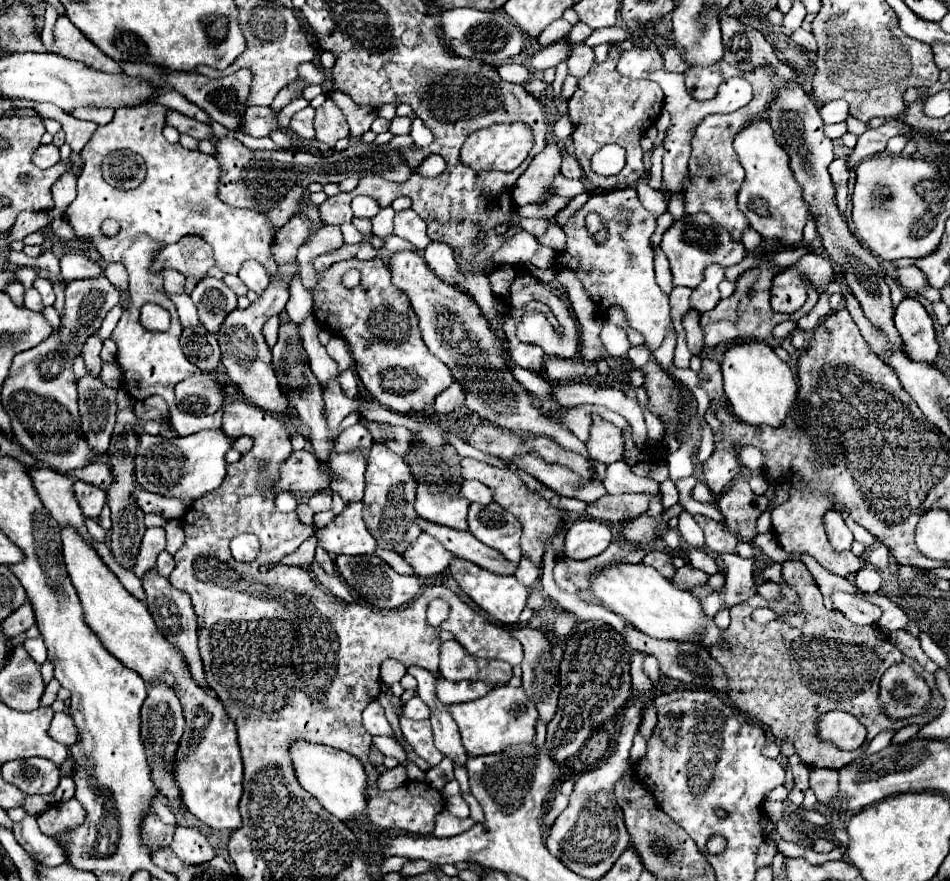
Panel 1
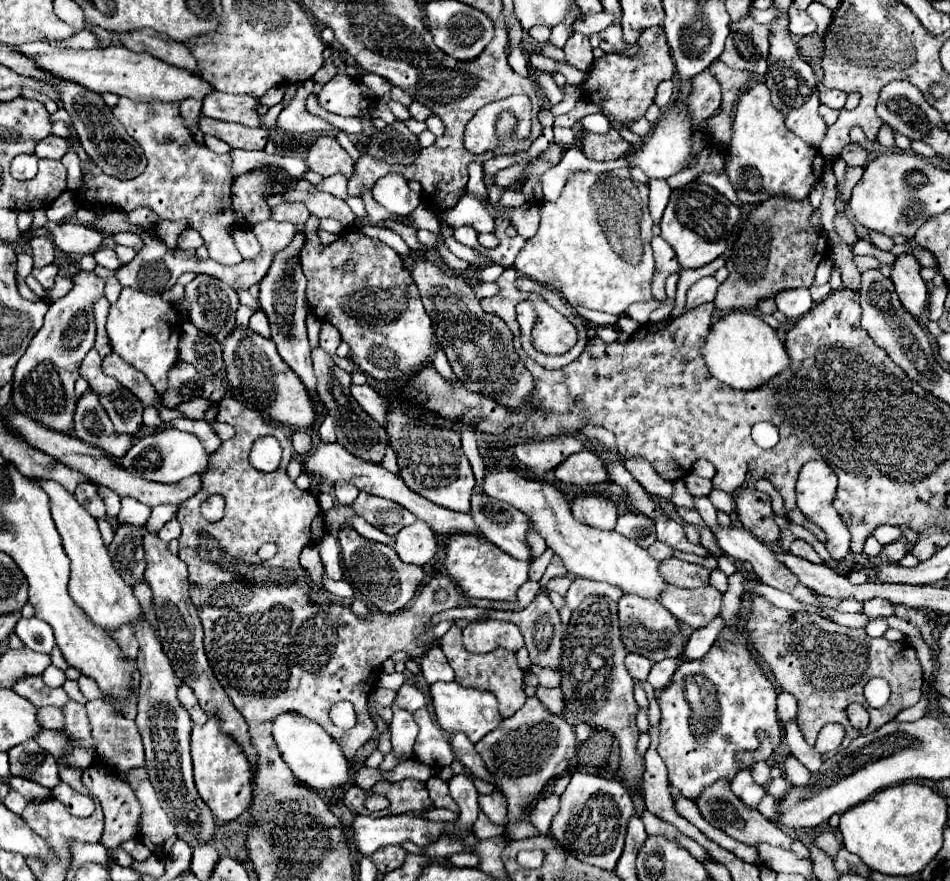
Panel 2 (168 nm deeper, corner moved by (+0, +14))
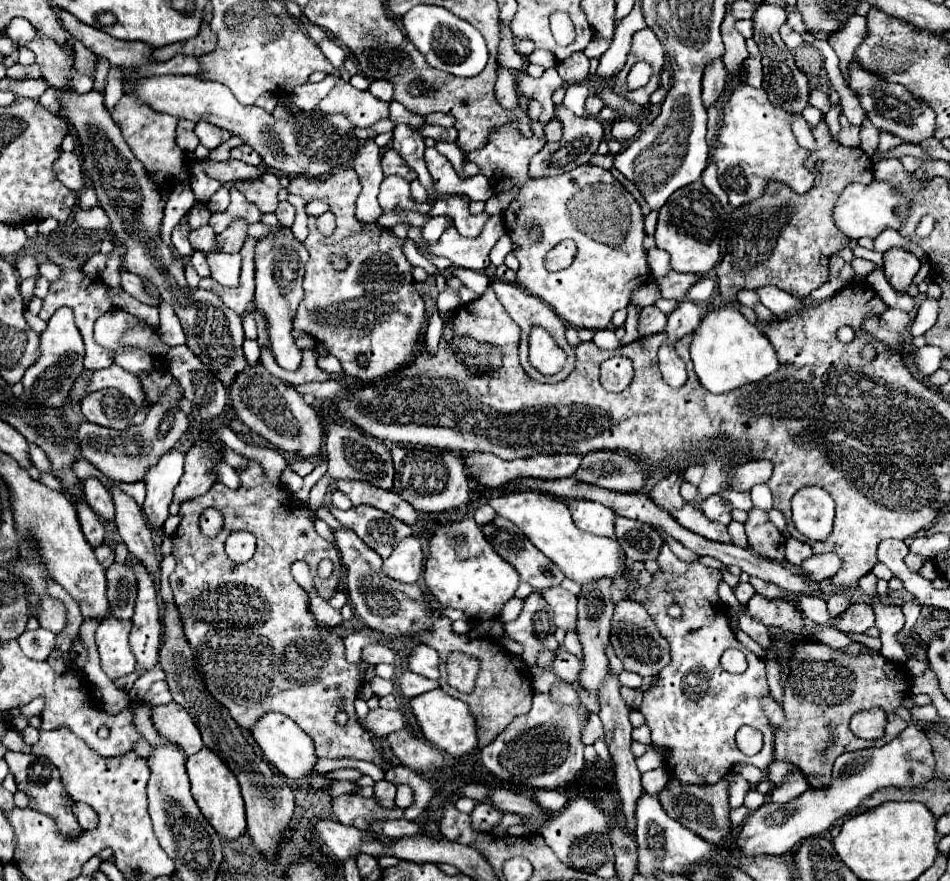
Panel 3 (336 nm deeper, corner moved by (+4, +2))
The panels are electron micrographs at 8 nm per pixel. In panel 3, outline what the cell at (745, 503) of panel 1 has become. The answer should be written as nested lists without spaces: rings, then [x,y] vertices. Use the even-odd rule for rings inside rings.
[[[752,507],[748,511],[748,521],[744,525],[746,525],[748,547],[752,551],[772,561],[784,561],[784,549],[780,547],[786,543],[786,537],[770,523],[766,511]]]

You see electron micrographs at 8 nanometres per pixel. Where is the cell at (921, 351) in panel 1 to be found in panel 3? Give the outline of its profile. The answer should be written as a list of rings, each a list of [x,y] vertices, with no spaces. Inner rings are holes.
[[[890,249],[884,253],[884,271],[888,283],[894,287],[896,293],[908,295],[908,289],[912,287],[912,281],[920,269],[920,261],[902,249]]]

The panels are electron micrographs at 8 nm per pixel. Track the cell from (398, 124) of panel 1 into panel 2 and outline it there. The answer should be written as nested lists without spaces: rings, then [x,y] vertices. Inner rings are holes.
[[[414,101],[408,109],[410,109],[410,113],[412,113],[412,119],[416,119],[416,121],[426,121],[428,117],[432,117],[432,115],[434,115],[428,107],[424,107],[424,105],[416,103],[416,101]]]

